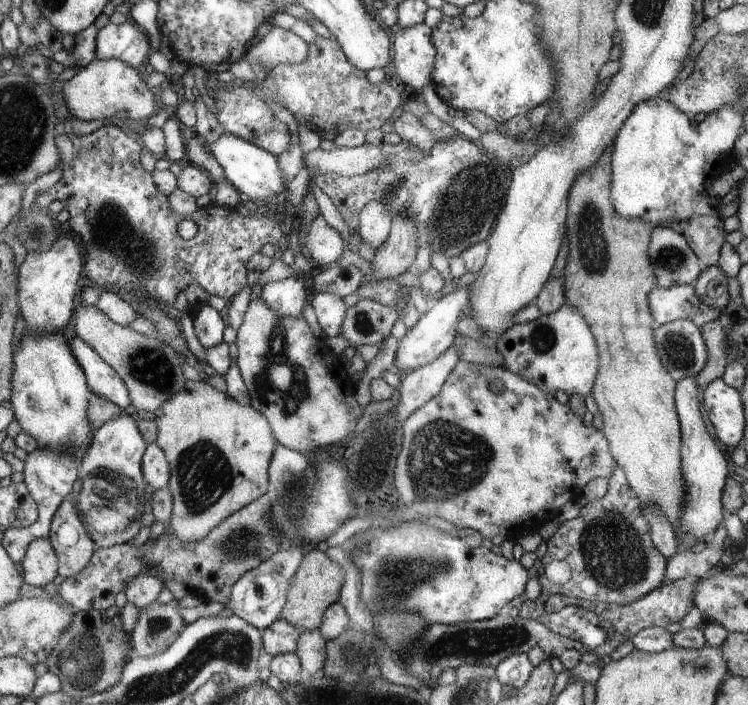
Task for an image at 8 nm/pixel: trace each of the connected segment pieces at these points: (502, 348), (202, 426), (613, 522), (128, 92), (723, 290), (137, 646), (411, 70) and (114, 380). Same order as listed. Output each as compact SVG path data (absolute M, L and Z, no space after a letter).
M569 305L562 306L559 310L548 315L542 315L527 324L512 325L508 332L498 336L495 348L505 359L504 368L512 373L522 375L544 391L555 394L562 390L568 396L579 395L587 397L591 394L599 373L599 348L595 336L585 316L576 308Z
M201 379L198 382L189 381L184 390L176 394L168 403L165 403L160 410L154 413L158 415L158 418L155 419L158 428L158 437L156 438L155 444L158 444L158 446L164 450L164 455L167 457L168 465L171 469L168 488L173 497L173 514L170 526L173 536L182 545L192 545L193 543L198 543L206 539L213 529L216 529L224 520L231 517L232 514L244 509L247 505L251 505L253 501L264 497L268 493L268 468L270 467L272 456L280 444L275 438L275 432L273 431L271 422L259 411L256 411L254 407L251 405L240 405L236 400L230 398L228 394L225 394L225 392L218 391L215 387L212 387L210 381L203 381Z
M620 466L610 476L607 496L583 503L578 517L561 522L554 536L545 543L548 551L540 560L542 566L546 568L550 562L568 562L572 568L572 578L564 584L552 584L548 576L540 574L538 579L544 586L544 592L536 600L527 599L519 607L519 617L522 619L538 618L552 595L607 605L628 605L661 588L666 580L666 556L658 552L643 514L643 506L631 490L627 472Z
M98 59L80 67L78 74L62 83L64 101L72 118L90 121L115 116L119 119L147 120L158 113L158 102L144 84L138 70L120 59Z
M713 265L703 269L693 286L702 302L724 311L731 299L727 283L727 275L717 265Z
M179 600L168 604L151 603L140 609L131 633L133 655L148 657L167 650L184 630L186 623L178 612Z
M425 24L413 28L395 28L395 54L392 68L398 80L414 90L432 83L437 51L432 44L432 29Z
M73 336L71 350L85 372L91 393L102 396L120 409L131 405L131 394L124 379L92 346Z

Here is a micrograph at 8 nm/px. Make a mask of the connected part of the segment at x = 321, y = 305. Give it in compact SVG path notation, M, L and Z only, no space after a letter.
M320 292L311 296L310 300L322 331L328 337L340 335L347 310L343 298L330 292Z

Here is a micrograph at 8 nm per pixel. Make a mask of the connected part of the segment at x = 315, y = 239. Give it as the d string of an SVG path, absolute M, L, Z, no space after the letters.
M320 213L310 224L305 247L313 258L315 270L336 265L344 252L342 236L326 223Z

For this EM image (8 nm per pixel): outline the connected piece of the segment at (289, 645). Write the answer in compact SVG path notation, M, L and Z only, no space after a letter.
M277 619L262 632L264 651L272 657L283 653L295 653L302 632L303 630L299 627L294 627L283 619Z

